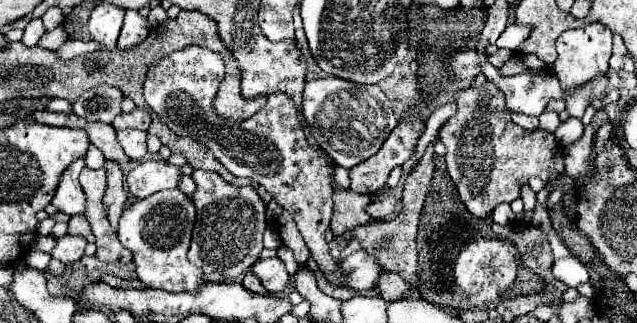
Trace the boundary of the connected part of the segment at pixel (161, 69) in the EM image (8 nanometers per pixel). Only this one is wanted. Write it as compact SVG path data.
M184 47L156 61L148 69L144 81L144 99L150 109L176 133L186 137L196 137L196 141L208 145L216 159L236 177L248 177L262 185L272 199L282 205L296 221L312 259L318 263L320 271L326 275L328 283L336 287L346 287L346 273L330 257L326 231L332 219L332 187L330 173L332 167L324 157L308 145L302 125L296 117L296 107L284 93L268 97L268 103L246 121L228 121L214 113L212 99L224 79L224 61L218 53L206 47Z

